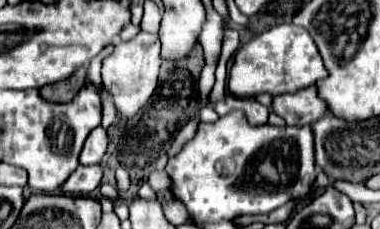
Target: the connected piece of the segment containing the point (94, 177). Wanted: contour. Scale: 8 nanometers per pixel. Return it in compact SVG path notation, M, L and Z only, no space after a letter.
M78 166L66 180L62 192L66 194L90 194L102 182L102 166Z

